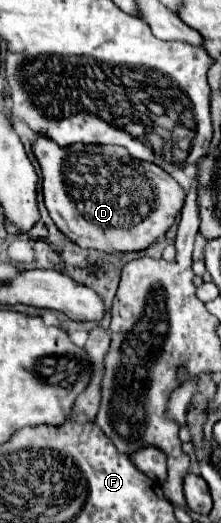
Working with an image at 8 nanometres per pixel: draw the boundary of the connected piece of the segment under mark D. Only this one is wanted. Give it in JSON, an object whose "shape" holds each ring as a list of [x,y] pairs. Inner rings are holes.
{"shape":[[[39,136],[33,144],[43,174],[43,200],[55,226],[81,248],[141,252],[165,236],[185,202],[185,190],[151,162],[135,160],[119,146],[57,146]]]}

